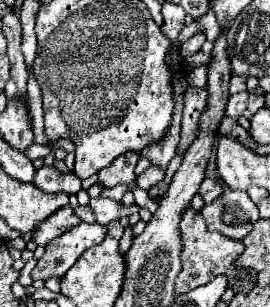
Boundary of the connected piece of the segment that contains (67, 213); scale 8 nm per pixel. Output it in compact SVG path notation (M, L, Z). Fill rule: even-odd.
M66 205L60 211L54 211L48 219L44 219L44 223L40 223L40 227L36 227L36 231L32 231L32 239L44 247L46 243L60 237L62 233L76 227L78 223L80 223L80 219L74 215L72 207Z

